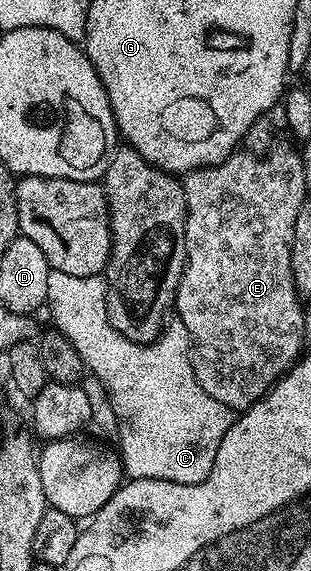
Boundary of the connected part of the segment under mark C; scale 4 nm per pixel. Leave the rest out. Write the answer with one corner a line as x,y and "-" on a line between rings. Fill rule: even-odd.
51,270
48,277
48,297
45,306
50,307
53,326
82,355
83,368
96,376
108,393
112,413
116,413
118,437
116,450
121,458
125,474
130,479
164,479
173,483
199,483
212,473
216,461
216,449
224,441
232,422
232,412
220,401
208,397
200,389
190,360
190,334
184,329
184,321
171,318
162,328
161,335
153,343
137,343
116,334
106,312
106,281
102,275
74,277
72,273
-
114,339
114,355
102,355

